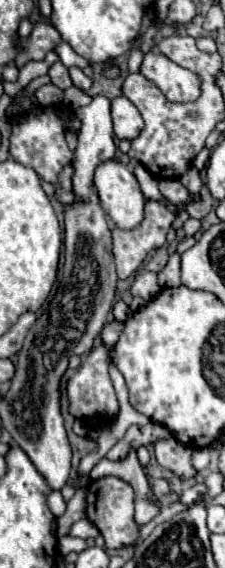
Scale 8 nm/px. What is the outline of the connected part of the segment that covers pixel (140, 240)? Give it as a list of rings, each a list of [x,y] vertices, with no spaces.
[[[146,201],[144,207],[144,219],[138,227],[134,229],[118,229],[110,225],[112,231],[112,253],[114,253],[114,263],[116,263],[116,273],[118,279],[128,279],[132,277],[142,261],[148,257],[150,251],[160,249],[166,243],[166,235],[170,231],[170,223],[176,219],[176,215],[170,215],[166,207],[160,207],[160,215],[152,213],[154,203]]]

